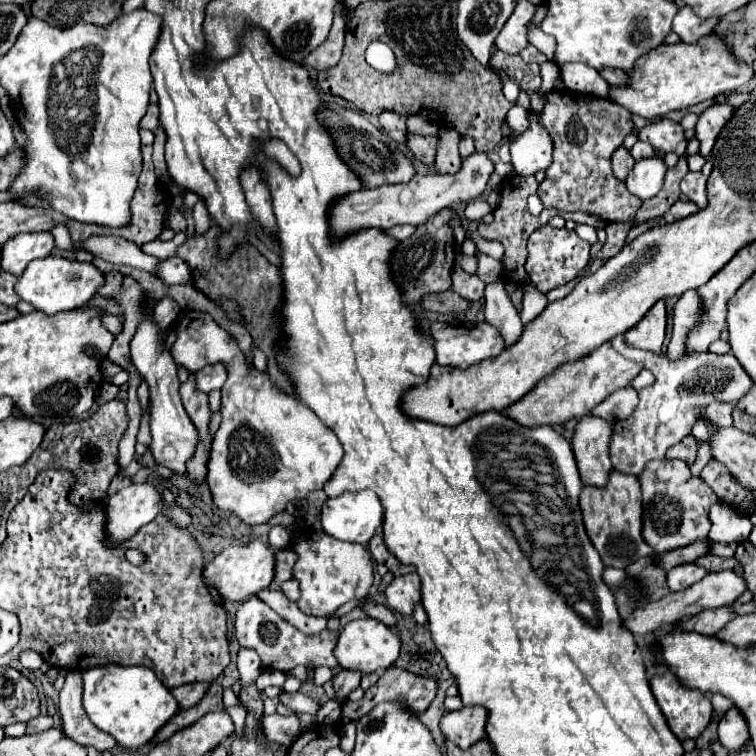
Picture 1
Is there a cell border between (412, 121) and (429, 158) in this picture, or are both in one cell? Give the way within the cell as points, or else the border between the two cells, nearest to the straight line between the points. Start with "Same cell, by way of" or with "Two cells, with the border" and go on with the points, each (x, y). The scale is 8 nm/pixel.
Two cells, with the border (408, 133), (421, 136), (432, 136), (438, 133)

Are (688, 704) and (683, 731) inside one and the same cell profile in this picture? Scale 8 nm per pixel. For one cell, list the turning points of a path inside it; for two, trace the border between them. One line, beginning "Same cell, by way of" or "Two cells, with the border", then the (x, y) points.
Same cell, by way of (692, 716), (680, 726)

